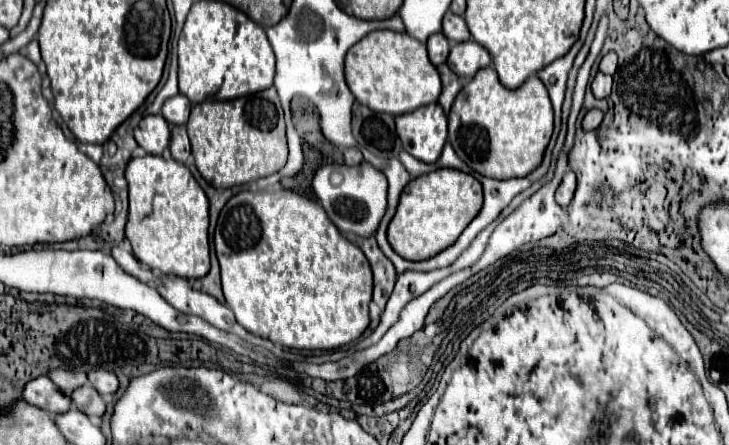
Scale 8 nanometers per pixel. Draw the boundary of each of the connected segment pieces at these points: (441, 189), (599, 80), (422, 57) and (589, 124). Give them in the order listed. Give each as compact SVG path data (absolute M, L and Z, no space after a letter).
M437 169L421 175L413 179L401 195L397 213L387 231L389 243L401 257L409 261L431 259L459 239L463 229L477 217L481 205L483 187L473 175L457 169Z
M597 73L593 83L591 83L591 89L593 89L593 95L597 99L605 99L609 93L611 93L611 83L613 83L613 77L611 75L605 75L605 73Z
M371 31L355 43L345 59L345 79L359 103L391 115L411 113L441 95L441 77L427 57L425 43L397 31Z
M591 109L591 111L587 111L587 115L583 119L583 129L585 131L597 129L601 125L601 121L603 121L603 111L601 109Z

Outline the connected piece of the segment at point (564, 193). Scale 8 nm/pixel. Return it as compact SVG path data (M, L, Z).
M569 171L569 173L563 177L563 183L559 185L559 189L557 189L557 193L555 193L555 199L557 199L557 203L559 203L561 207L567 207L567 205L569 205L569 201L571 201L573 195L575 195L575 187L577 187L575 173Z

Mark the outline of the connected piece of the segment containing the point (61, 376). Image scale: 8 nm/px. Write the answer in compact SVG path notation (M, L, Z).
M55 369L49 373L51 381L63 391L63 393L71 393L77 387L87 385L87 373L73 373L73 371L63 371L63 369Z

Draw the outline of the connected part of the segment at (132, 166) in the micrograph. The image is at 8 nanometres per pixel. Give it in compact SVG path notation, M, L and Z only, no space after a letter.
M145 155L131 159L125 171L129 183L129 221L125 227L133 255L157 273L199 279L209 273L209 201L191 171L163 159Z

